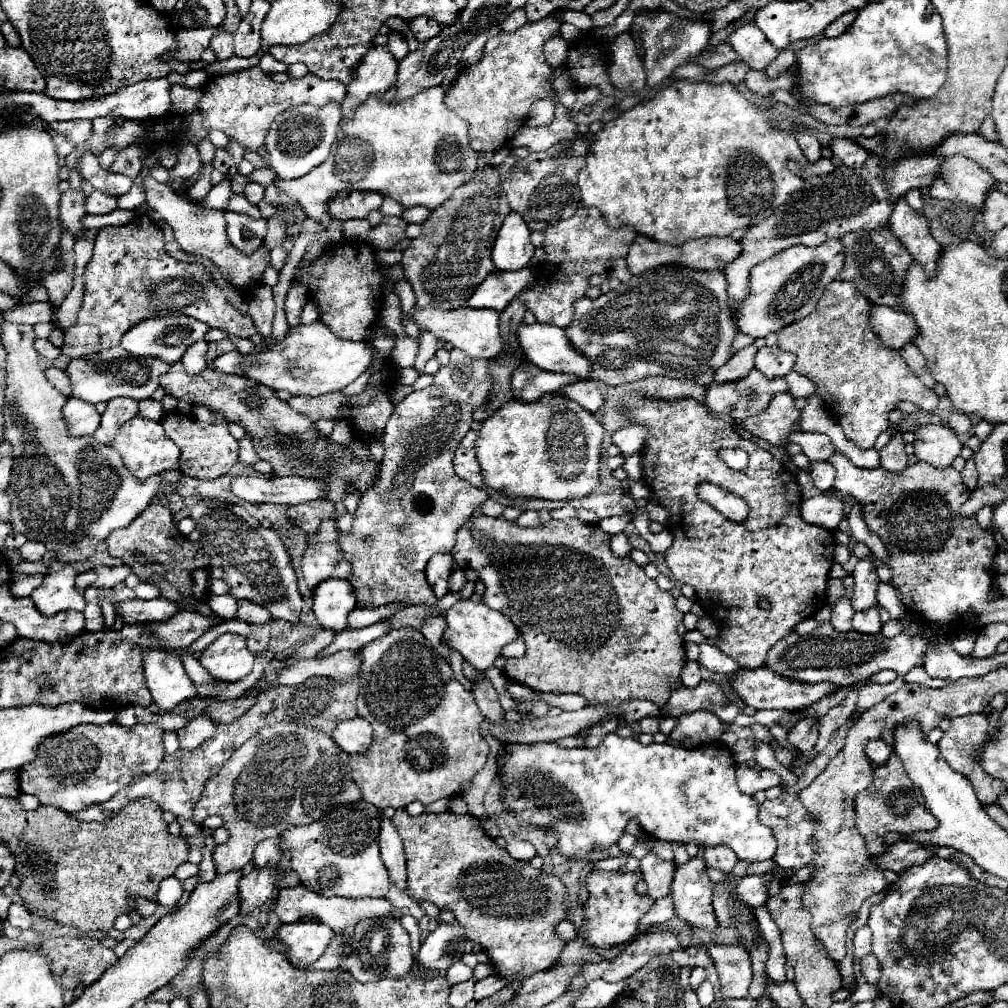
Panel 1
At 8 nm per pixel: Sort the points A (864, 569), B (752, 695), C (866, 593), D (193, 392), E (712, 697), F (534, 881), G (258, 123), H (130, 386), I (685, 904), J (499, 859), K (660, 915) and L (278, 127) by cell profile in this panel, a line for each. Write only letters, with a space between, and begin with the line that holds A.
A C
B
D
E
F J
G
H
I
K
L

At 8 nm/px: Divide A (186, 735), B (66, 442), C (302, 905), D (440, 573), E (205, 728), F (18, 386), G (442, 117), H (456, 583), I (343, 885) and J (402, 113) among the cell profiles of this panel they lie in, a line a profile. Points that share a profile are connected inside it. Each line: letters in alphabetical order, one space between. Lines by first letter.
A E
B F
C
D
G J
H
I

